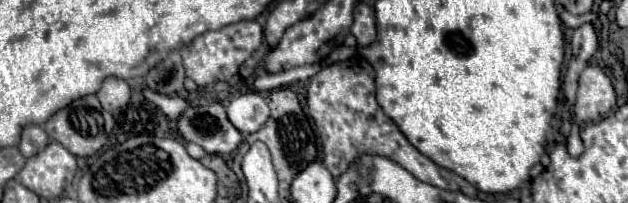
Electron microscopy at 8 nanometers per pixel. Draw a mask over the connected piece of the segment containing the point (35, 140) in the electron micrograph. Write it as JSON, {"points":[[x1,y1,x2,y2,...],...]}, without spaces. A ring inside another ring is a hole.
{"points":[[29,125,27,129,23,129,21,133,21,143,19,143,19,151,23,153,23,157,33,157,37,153,41,153,49,143,47,133,43,131,43,127,39,125]]}

